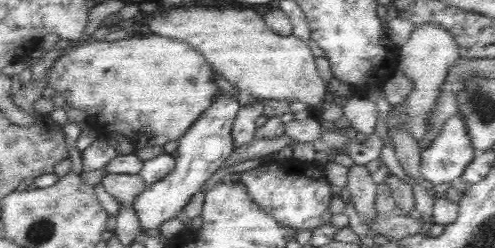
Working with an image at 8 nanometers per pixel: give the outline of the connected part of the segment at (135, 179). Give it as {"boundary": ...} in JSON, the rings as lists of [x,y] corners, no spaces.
{"boundary":[[[106,174],[101,184],[122,208],[133,207],[134,200],[147,188],[147,183],[139,174]]]}

